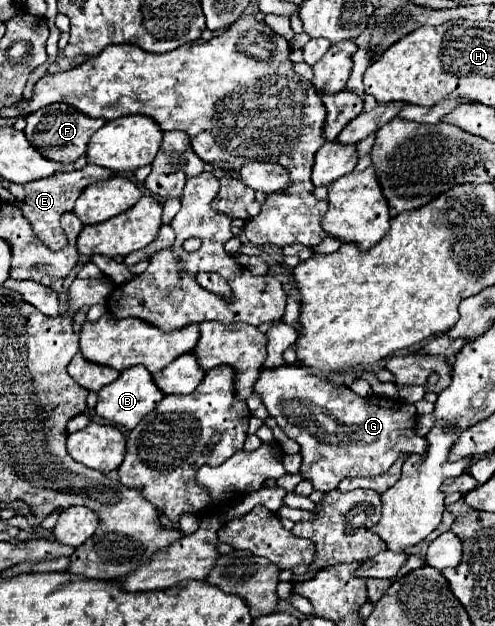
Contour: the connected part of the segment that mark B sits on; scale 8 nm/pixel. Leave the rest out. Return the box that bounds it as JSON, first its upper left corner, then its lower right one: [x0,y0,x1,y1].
[96,366,164,430]

